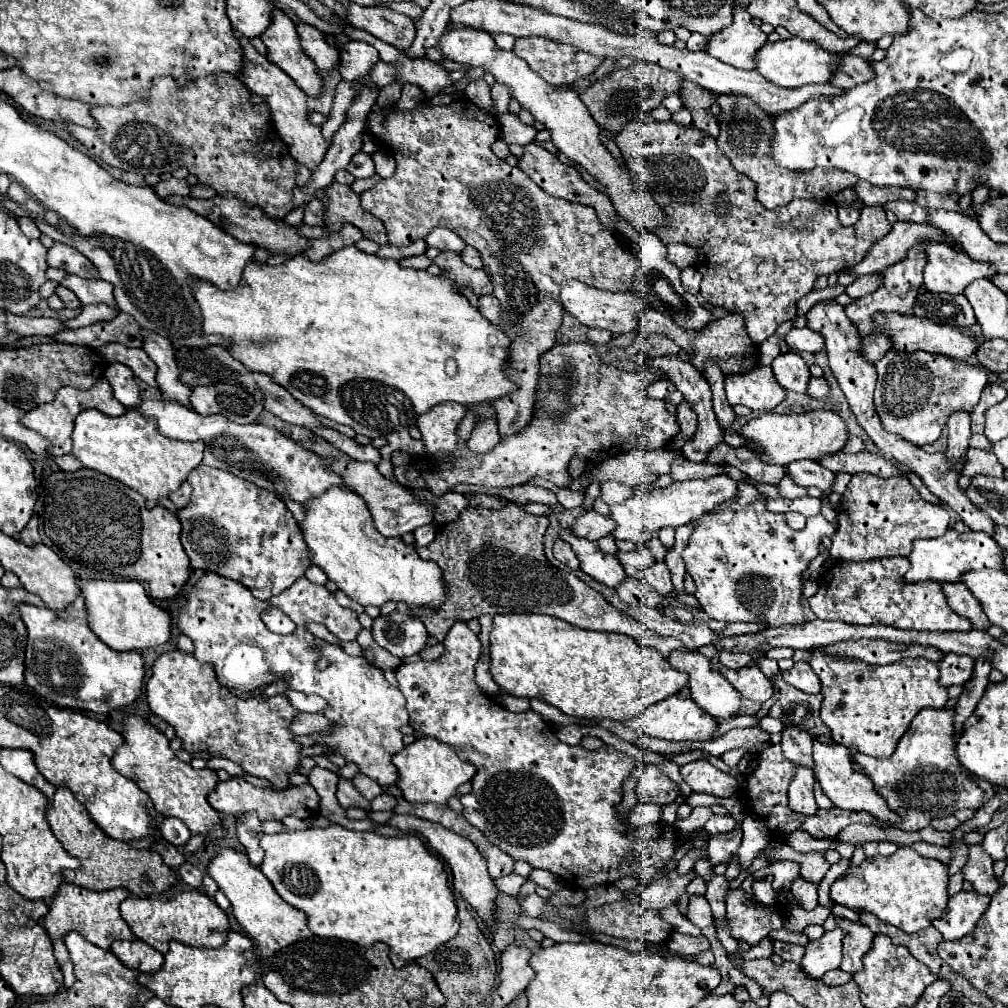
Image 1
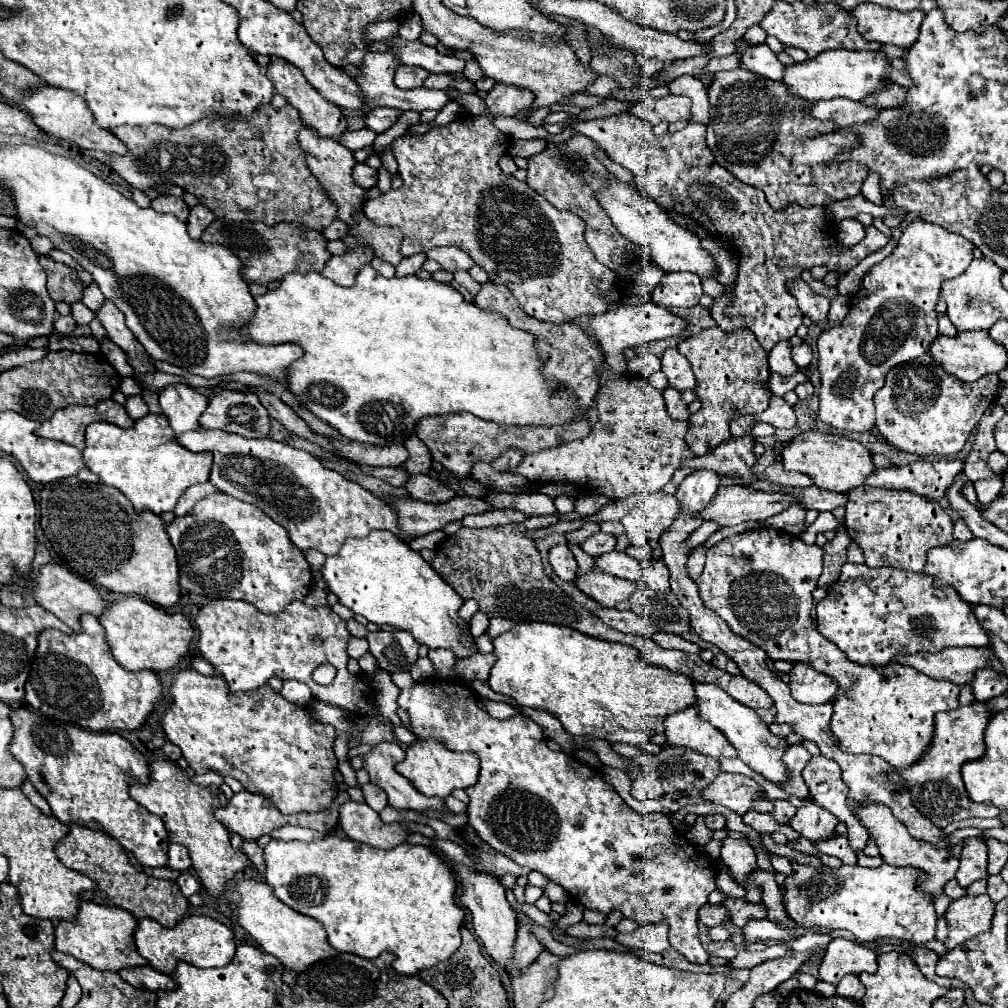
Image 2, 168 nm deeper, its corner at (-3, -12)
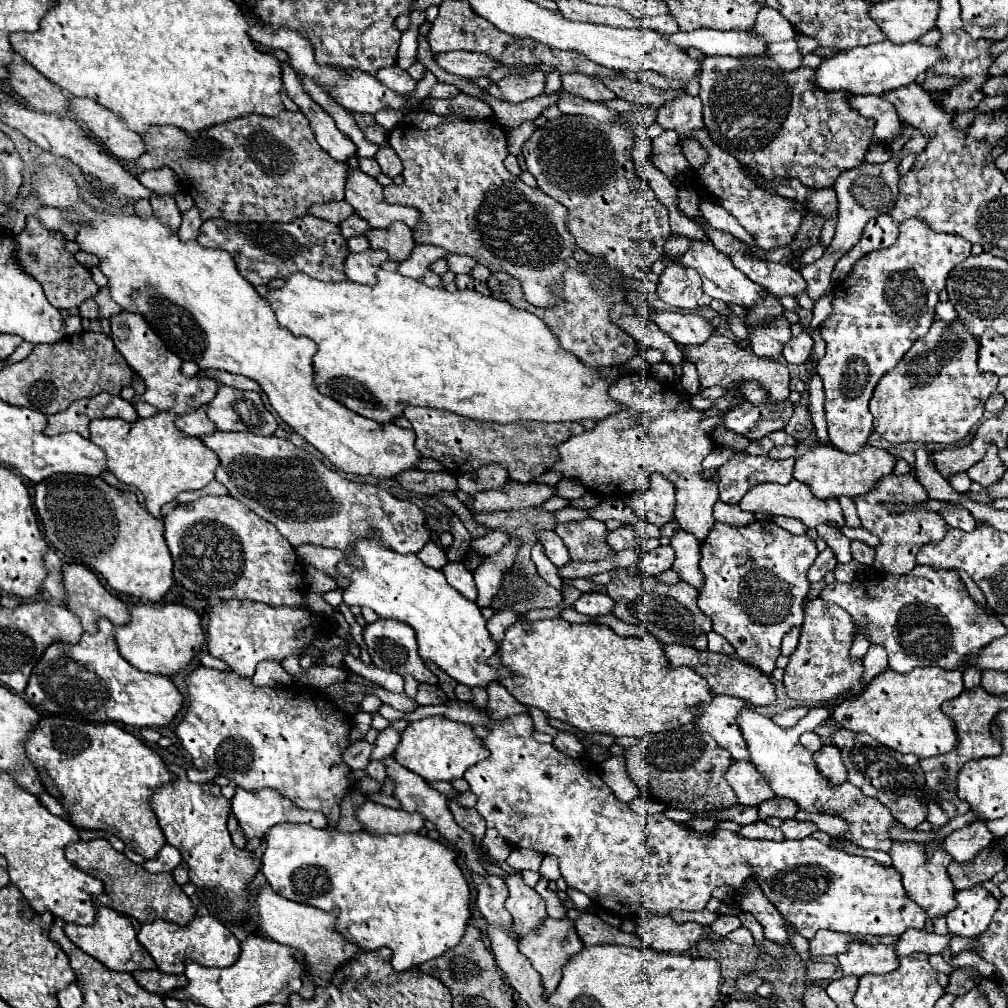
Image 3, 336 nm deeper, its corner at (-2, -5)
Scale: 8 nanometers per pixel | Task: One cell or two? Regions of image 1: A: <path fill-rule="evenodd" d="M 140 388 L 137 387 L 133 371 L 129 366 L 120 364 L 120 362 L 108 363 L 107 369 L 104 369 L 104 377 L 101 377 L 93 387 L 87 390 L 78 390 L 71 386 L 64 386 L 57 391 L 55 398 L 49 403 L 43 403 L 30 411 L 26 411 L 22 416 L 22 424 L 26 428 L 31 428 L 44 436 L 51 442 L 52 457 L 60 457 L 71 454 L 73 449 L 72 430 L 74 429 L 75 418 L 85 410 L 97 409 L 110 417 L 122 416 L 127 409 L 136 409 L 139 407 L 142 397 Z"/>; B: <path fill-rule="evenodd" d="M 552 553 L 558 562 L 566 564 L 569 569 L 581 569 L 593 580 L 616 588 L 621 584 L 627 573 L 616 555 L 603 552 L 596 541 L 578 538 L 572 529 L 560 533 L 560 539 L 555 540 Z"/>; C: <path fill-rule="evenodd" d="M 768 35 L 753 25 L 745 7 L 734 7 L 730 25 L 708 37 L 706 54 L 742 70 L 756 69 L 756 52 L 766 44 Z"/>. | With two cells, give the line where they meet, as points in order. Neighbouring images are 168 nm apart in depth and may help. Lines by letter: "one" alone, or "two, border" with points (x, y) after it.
A: two, border (104, 377), (112, 389), (114, 397), (128, 408)
B: two, border (560, 539), (563, 539), (570, 546), (578, 560), (579, 568)
C: one

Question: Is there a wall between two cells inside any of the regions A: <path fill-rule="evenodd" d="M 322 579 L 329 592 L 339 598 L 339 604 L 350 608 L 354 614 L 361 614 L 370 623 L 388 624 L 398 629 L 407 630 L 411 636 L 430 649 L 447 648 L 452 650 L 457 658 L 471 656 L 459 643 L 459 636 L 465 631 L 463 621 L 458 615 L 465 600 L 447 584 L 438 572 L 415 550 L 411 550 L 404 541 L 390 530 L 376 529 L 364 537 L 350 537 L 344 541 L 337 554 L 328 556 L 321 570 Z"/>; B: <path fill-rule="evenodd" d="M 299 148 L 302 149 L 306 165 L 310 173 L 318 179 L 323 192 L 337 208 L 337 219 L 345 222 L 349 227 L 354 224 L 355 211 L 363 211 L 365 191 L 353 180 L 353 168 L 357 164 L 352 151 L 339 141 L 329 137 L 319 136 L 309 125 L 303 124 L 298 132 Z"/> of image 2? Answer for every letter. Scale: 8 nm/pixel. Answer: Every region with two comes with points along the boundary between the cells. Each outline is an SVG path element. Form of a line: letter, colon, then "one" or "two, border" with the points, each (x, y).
A: one
B: one

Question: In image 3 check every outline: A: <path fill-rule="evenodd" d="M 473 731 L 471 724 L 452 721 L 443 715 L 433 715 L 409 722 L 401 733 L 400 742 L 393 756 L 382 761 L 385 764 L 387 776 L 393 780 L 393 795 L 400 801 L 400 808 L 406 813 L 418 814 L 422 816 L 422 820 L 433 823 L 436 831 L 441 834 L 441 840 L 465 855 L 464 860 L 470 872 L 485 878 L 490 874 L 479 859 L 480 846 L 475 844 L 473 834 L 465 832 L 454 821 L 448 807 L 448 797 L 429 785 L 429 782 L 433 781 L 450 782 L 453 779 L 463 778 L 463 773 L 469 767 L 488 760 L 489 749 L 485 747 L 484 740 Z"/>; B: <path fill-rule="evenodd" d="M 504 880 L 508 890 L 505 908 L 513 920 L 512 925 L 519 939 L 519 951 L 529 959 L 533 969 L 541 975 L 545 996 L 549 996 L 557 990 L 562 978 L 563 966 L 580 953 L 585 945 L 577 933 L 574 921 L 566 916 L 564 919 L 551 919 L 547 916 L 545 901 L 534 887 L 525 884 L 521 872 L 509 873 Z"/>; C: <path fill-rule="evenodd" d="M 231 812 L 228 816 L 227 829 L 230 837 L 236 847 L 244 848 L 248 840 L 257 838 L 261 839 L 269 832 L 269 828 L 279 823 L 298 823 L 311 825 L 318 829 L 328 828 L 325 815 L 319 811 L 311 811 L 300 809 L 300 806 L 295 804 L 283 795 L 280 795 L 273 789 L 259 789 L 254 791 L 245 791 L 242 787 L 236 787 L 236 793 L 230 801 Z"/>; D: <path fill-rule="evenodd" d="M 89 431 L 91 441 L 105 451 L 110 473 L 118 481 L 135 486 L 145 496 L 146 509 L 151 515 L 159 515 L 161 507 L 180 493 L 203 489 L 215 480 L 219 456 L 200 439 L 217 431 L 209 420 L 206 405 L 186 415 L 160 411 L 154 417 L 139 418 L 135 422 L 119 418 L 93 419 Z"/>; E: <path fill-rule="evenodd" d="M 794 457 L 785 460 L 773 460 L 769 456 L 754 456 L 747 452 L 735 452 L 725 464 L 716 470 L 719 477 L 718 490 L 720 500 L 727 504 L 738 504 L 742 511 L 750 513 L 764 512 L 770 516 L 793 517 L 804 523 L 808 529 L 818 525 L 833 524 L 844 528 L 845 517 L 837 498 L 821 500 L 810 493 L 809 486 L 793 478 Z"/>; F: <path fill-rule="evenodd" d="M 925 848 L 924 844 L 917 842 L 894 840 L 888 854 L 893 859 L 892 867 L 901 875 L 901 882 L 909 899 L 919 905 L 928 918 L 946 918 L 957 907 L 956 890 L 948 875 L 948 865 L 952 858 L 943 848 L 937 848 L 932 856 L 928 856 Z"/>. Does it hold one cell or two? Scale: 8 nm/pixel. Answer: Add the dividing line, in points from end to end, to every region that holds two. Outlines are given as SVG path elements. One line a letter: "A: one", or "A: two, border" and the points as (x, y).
A: two, border (393, 756), (398, 762), (416, 772), (428, 783)
B: two, border (547, 916), (531, 932), (519, 940)
C: two, border (232, 811), (243, 834), (248, 839)
D: two, border (176, 416), (174, 424), (180, 430), (199, 438)
E: two, border (793, 479), (788, 480), (784, 484), (773, 482), (755, 484), (740, 499), (738, 504)
F: one

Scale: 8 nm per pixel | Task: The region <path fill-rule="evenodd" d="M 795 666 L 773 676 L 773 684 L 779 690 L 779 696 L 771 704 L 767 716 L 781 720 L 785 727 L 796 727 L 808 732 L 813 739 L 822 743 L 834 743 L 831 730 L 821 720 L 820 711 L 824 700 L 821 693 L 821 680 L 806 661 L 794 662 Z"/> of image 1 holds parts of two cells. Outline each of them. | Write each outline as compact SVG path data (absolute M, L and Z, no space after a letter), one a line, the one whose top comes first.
M807 661L794 662L794 664L795 666L791 669L780 672L783 680L804 694L820 694L822 688L821 680L810 664Z
M779 673L773 676L773 684L779 690L779 696L771 704L767 716L781 720L785 727L802 729L822 743L834 743L831 730L820 717L822 694L804 694L787 684Z

